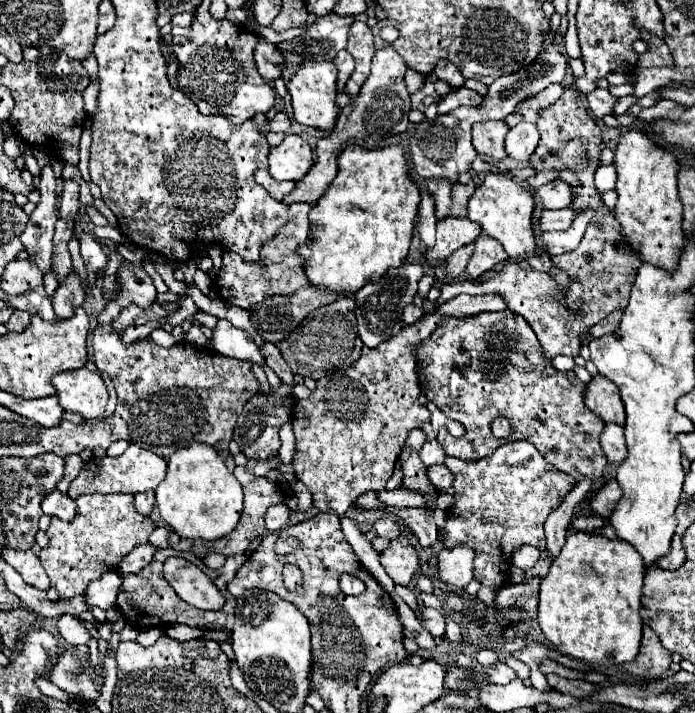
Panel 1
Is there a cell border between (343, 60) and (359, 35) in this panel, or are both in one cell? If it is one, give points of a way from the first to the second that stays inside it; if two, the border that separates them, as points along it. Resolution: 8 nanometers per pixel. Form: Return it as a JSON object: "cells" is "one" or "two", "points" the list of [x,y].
{"cells":"two","points":[[345,50],[348,51],[348,53],[354,58],[355,61],[354,72],[352,73],[352,75],[350,75],[350,78],[348,79],[345,88]]}

